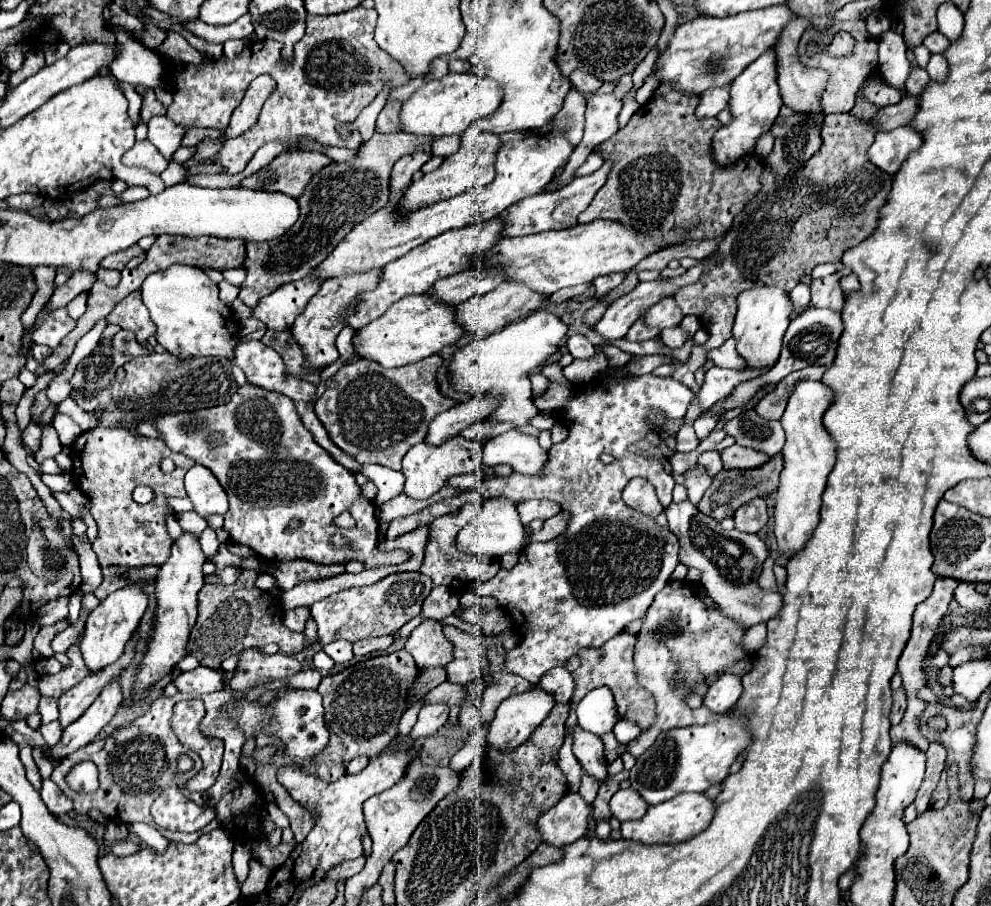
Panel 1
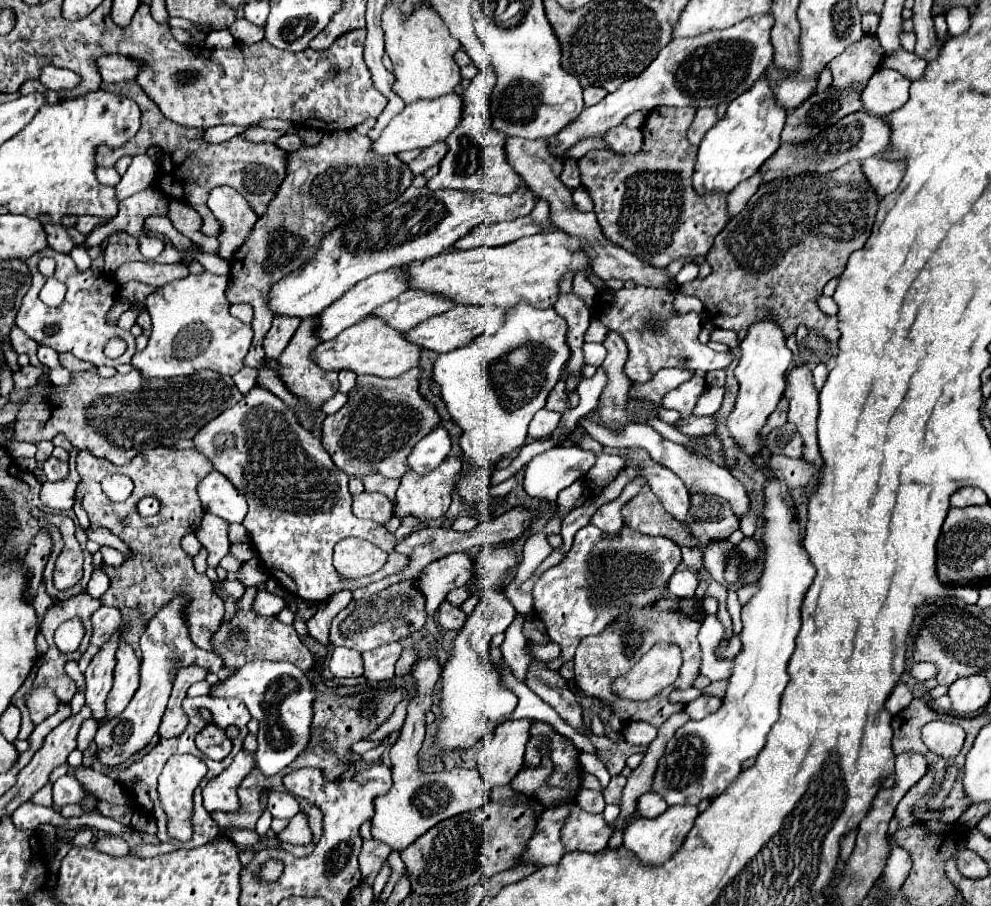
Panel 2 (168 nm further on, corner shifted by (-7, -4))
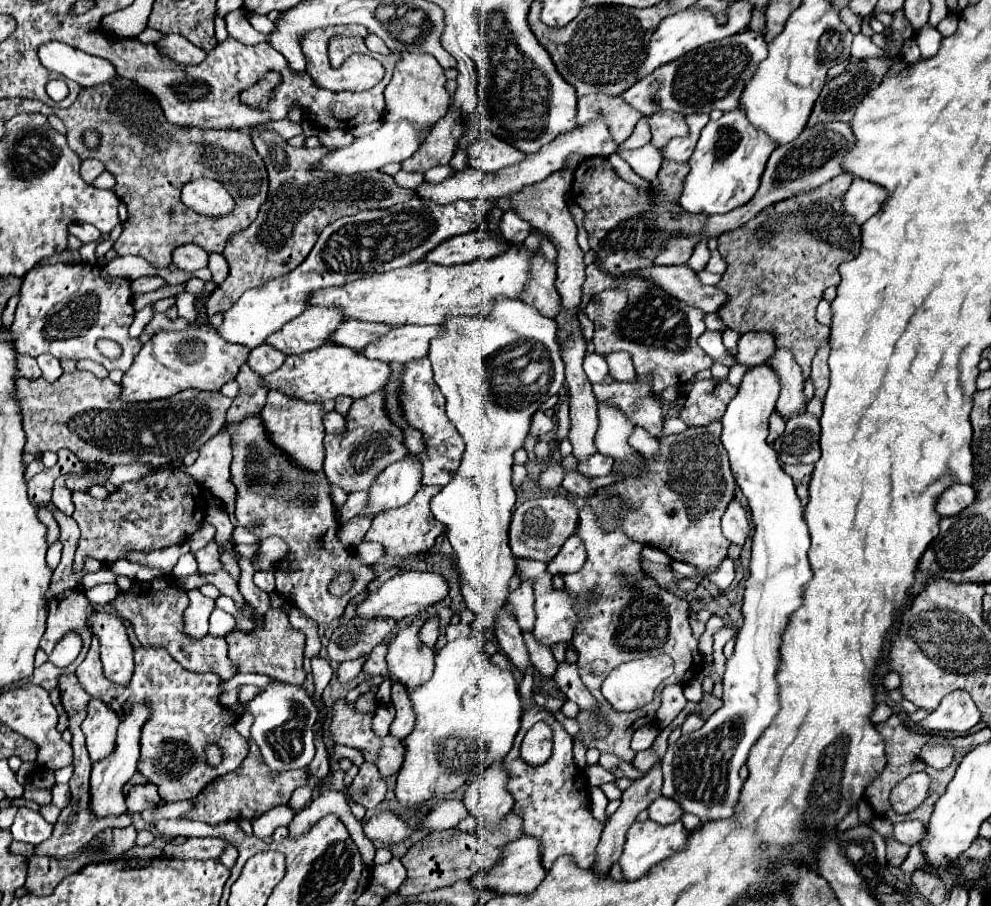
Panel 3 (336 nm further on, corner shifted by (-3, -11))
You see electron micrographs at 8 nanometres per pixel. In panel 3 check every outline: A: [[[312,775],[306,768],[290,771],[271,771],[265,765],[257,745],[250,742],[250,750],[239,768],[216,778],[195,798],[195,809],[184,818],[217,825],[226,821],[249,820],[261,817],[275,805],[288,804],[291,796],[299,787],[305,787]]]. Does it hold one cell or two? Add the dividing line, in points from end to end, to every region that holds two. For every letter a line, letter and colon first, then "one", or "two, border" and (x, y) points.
A: one

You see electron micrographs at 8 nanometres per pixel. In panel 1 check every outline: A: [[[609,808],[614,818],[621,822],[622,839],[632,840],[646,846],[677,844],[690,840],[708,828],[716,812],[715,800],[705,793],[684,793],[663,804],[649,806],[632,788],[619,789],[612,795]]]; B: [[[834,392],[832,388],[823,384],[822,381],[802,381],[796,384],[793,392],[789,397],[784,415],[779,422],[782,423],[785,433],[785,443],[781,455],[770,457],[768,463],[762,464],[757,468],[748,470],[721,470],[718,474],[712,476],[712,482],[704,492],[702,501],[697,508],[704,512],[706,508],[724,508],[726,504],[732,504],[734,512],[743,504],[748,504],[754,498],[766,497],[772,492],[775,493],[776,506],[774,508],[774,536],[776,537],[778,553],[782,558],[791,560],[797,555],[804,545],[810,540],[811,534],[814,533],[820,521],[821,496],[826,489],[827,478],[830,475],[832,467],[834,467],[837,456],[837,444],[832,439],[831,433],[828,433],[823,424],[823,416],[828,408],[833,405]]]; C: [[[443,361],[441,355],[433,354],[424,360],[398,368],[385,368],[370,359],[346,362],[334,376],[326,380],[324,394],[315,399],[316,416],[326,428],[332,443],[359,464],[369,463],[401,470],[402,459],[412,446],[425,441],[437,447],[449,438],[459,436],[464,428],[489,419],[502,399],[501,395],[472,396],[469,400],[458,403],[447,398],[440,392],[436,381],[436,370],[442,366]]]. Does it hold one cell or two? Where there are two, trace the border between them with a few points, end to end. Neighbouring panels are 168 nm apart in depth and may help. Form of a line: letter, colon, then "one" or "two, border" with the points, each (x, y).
A: two, border (649, 807), (637, 819), (621, 822)
B: two, border (781, 454), (783, 467), (778, 476), (775, 492)
C: two, border (458, 404), (442, 411), (428, 425), (427, 434), (424, 437), (425, 440)

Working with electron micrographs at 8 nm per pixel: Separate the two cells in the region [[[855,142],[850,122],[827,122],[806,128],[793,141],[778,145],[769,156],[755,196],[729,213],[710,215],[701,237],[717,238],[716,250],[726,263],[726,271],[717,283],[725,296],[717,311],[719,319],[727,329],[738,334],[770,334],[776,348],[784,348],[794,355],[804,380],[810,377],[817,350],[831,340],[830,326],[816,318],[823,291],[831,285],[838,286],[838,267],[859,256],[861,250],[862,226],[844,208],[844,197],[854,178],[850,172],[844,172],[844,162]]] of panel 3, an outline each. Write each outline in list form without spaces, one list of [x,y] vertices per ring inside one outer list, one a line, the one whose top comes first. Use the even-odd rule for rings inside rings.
[[[827,122],[806,128],[793,141],[778,145],[769,156],[755,196],[746,205],[740,205],[729,213],[710,215],[701,239],[718,238],[726,231],[732,231],[748,223],[768,205],[815,189],[837,175],[843,174],[846,156],[850,154],[855,142],[850,122]]]
[[[850,172],[837,175],[824,185],[772,203],[743,226],[726,231],[717,238],[716,250],[726,263],[717,288],[723,291],[725,300],[717,311],[719,319],[727,329],[738,334],[766,332],[774,338],[776,348],[791,351],[803,370],[804,380],[810,377],[812,359],[824,344],[830,344],[830,326],[819,323],[816,309],[821,302],[823,291],[831,285],[838,286],[838,267],[859,256],[861,250],[862,226],[855,223],[853,216],[844,208],[844,197],[854,176]]]

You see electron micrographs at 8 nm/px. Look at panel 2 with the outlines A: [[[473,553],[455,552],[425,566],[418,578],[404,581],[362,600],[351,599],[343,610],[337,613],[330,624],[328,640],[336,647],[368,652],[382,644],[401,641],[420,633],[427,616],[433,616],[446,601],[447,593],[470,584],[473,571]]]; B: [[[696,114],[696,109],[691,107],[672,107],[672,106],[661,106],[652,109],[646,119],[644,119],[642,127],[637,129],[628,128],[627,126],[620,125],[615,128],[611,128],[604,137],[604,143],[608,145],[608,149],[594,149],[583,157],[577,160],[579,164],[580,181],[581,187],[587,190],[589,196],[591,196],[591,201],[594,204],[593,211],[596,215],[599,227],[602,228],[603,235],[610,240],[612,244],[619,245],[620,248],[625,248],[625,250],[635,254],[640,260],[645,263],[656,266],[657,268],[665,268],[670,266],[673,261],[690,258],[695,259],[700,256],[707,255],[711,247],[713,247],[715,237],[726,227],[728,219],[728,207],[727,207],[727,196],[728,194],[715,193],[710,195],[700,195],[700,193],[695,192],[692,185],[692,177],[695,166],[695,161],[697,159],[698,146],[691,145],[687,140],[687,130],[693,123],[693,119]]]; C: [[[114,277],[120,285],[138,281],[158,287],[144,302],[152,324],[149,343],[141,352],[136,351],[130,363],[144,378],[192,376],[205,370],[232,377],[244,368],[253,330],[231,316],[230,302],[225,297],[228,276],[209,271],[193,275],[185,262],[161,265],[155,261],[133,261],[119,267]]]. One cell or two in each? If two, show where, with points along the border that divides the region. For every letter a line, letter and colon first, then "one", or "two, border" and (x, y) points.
A: two, border (412, 581), (424, 597), (425, 610), (428, 615)
B: two, border (640, 128), (643, 138), (643, 146), (640, 152), (618, 153), (609, 148)
C: two, border (190, 274), (174, 281), (158, 287)

